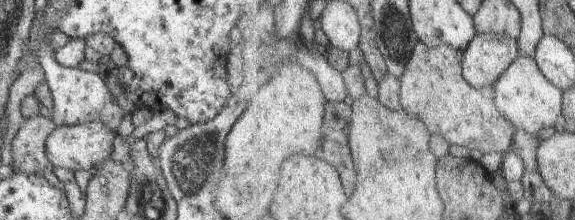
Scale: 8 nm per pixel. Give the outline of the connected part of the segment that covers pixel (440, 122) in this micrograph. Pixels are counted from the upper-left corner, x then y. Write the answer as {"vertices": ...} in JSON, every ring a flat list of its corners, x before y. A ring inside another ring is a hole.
{"vertices":[[421,42,415,48,408,71,403,78,403,103,405,111,411,115,419,115,435,134,444,135,450,143,468,148,480,150,484,154,501,152,504,155,511,151,519,128,505,117,497,105,497,89,494,86,476,88,465,77,464,50,450,45,442,45,431,48,425,42]]}

